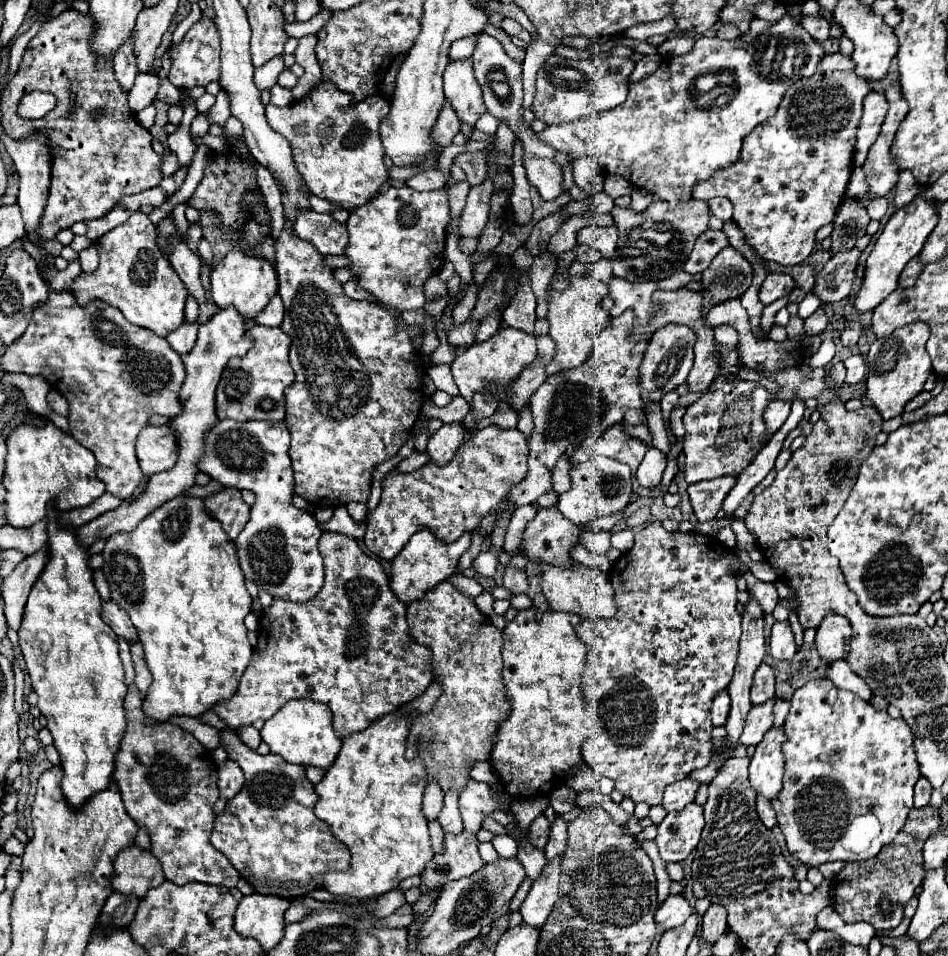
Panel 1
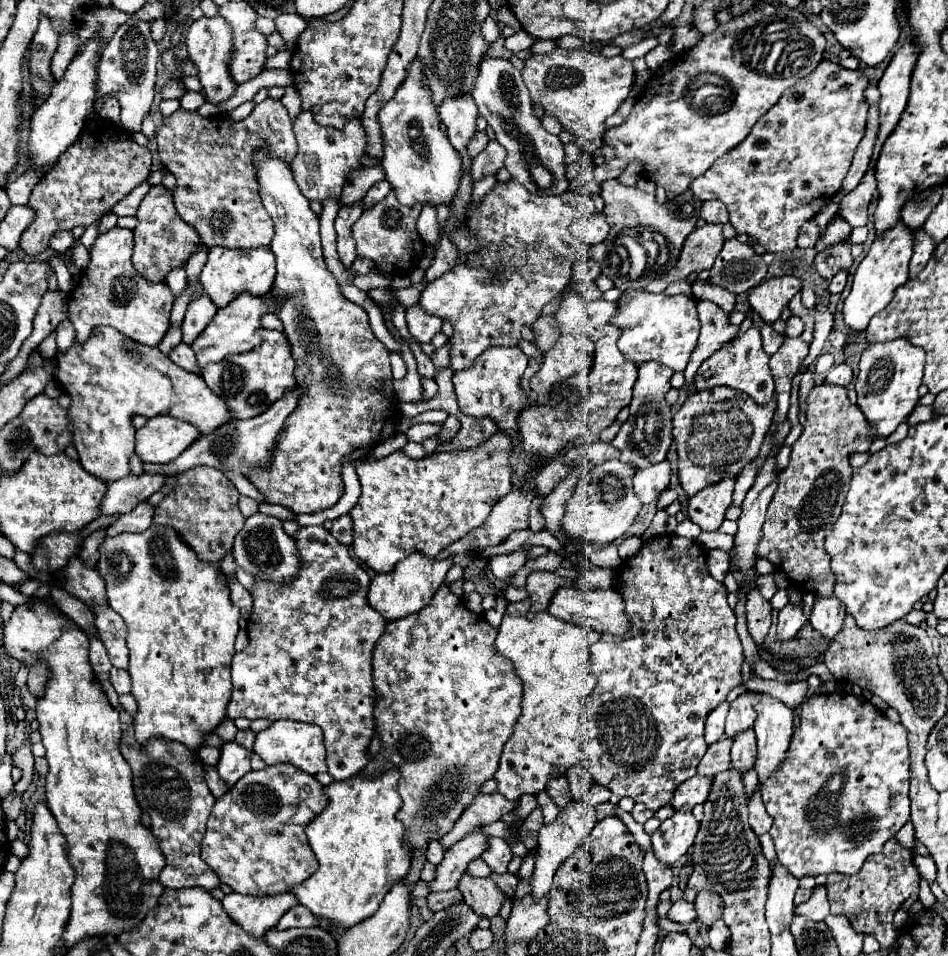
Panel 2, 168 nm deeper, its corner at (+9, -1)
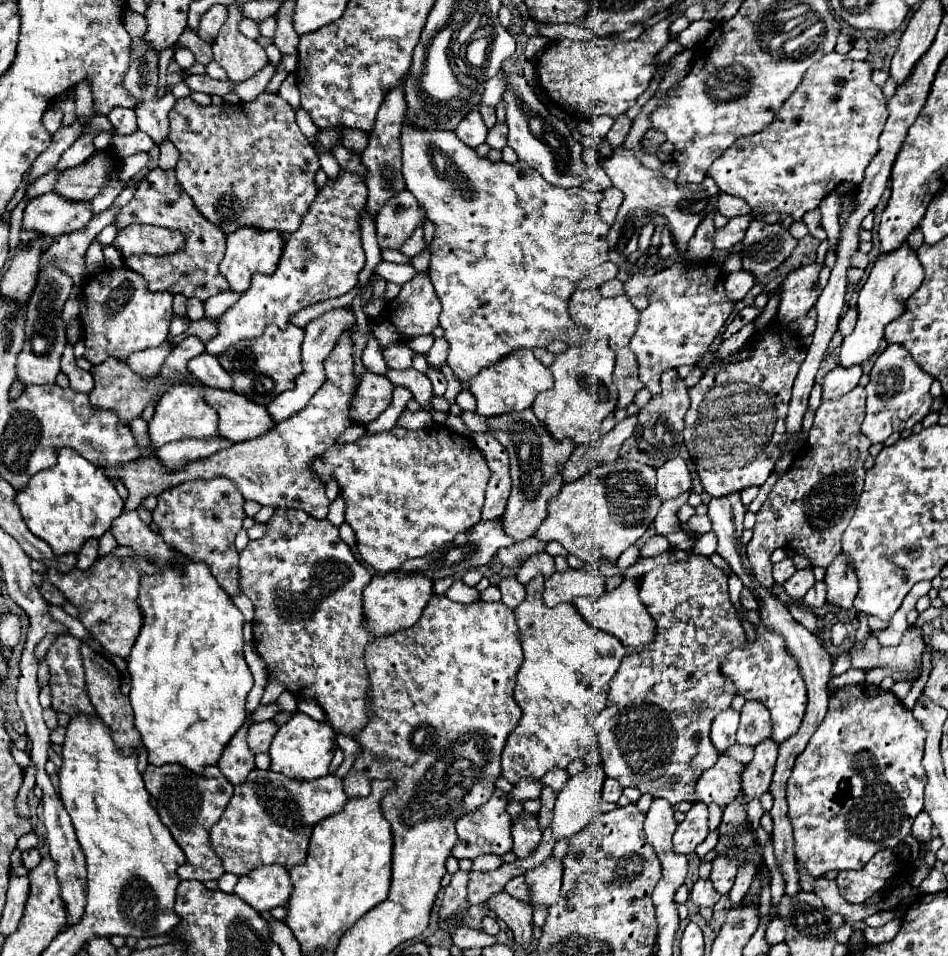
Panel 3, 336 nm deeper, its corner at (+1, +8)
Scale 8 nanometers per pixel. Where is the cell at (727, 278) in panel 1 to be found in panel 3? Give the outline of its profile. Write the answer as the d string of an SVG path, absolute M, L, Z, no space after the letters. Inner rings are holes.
M763 220L751 222L743 242L743 270L753 272L755 278L763 278L775 270L797 246L797 240L789 234L789 228L783 228L781 222L769 224Z

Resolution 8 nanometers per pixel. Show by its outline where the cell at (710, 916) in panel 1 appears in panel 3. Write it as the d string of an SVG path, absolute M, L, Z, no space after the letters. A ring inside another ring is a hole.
M717 856L713 860L713 870L711 870L711 882L719 894L727 894L735 882L737 874L737 862L729 862L729 858Z

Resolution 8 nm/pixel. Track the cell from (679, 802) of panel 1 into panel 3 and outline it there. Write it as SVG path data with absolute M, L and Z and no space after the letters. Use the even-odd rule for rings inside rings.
M719 756L717 764L709 768L695 786L699 800L705 804L715 802L721 808L725 808L741 792L743 770L743 762L737 762L731 756Z

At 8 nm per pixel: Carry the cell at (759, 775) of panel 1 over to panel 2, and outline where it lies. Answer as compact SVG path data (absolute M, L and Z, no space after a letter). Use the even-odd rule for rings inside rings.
M763 695L761 703L755 705L755 711L757 711L755 771L759 777L759 785L763 785L769 777L777 773L785 759L787 743L791 741L793 733L793 709L789 709L779 699Z

